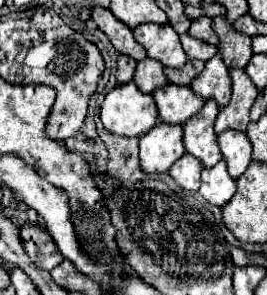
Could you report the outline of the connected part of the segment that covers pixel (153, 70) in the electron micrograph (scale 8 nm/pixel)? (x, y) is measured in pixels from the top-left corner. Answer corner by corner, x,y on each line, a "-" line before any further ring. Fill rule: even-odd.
143,58
137,62
137,70
133,76
137,88
145,94
151,94
155,88
167,84
167,76
163,74
163,64
153,58

